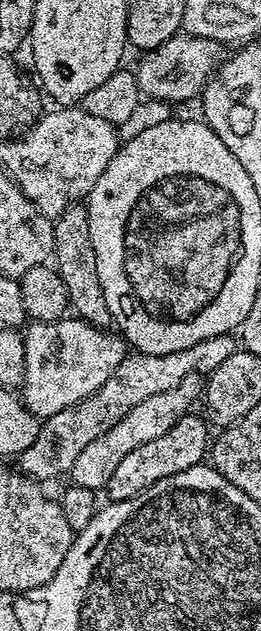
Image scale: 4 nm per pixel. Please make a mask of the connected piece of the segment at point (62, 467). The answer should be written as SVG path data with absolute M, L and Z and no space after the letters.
M224 335L213 339L196 340L193 347L185 351L177 351L169 355L149 355L138 351L128 352L127 357L105 379L103 386L93 395L89 395L81 403L65 411L57 411L57 415L46 418L39 426L39 437L25 452L20 453L17 465L28 477L59 477L70 474L73 463L77 463L77 455L93 443L113 423L125 419L137 403L149 399L152 395L161 395L161 391L169 391L177 387L184 379L192 375L210 375L229 355L237 352L237 341L234 336Z

